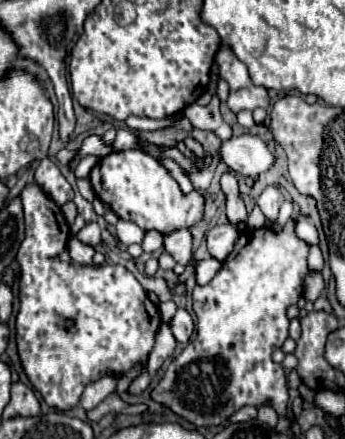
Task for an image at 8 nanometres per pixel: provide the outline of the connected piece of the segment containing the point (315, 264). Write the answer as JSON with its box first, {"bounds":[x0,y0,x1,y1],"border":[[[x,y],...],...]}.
{"bounds":[309,246,323,270],"border":[[[309,246],[309,270],[321,270],[323,268],[323,256],[321,256],[321,250],[319,246]]]}

